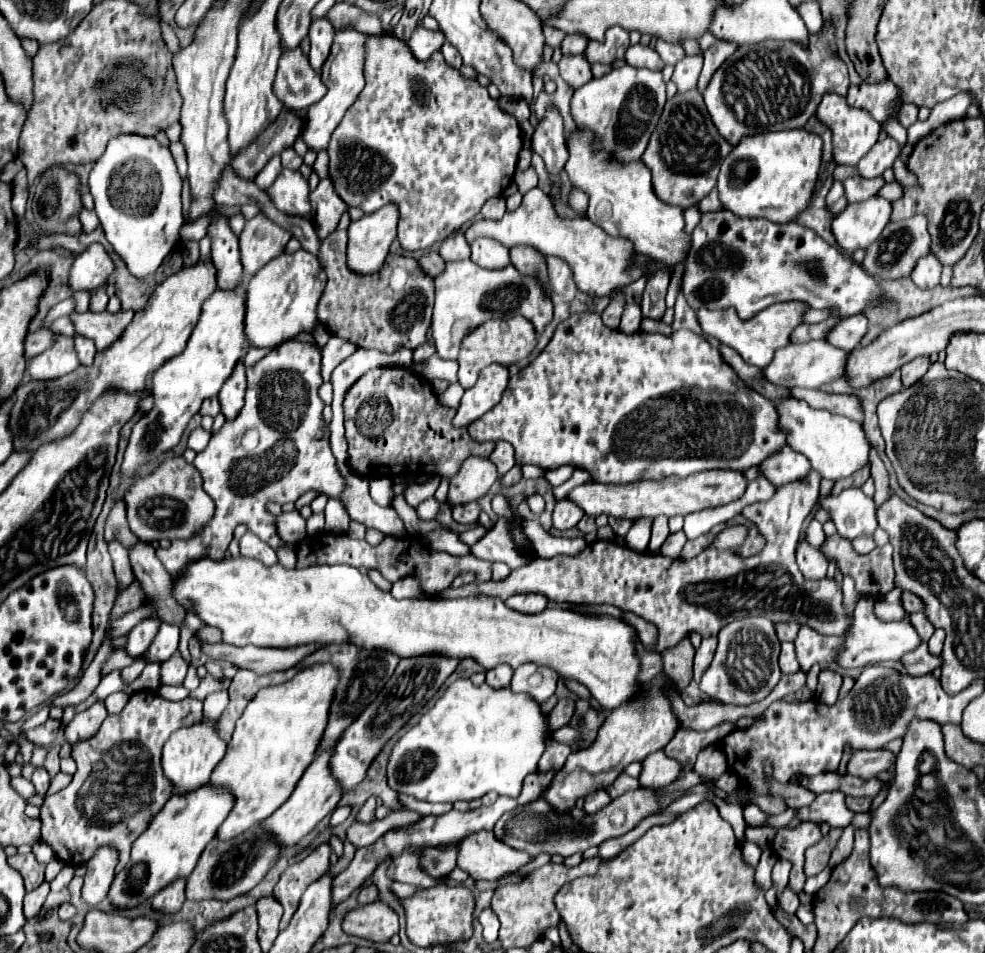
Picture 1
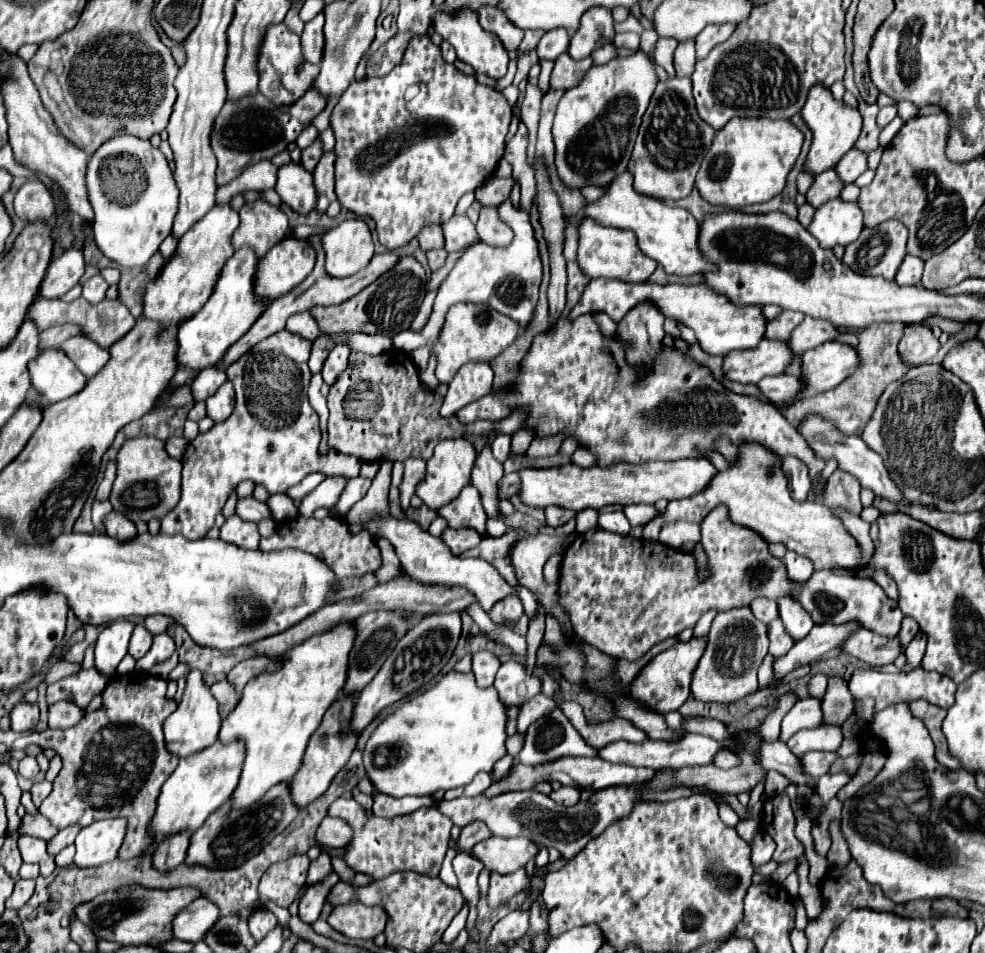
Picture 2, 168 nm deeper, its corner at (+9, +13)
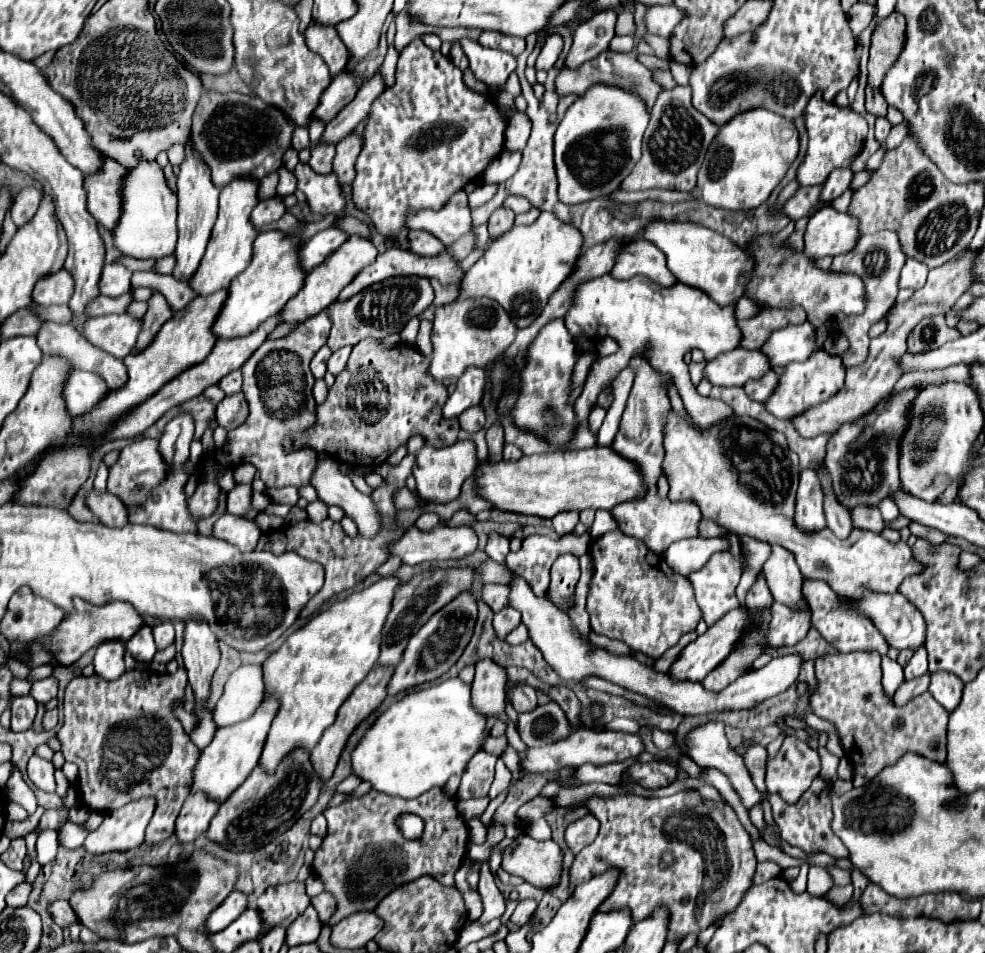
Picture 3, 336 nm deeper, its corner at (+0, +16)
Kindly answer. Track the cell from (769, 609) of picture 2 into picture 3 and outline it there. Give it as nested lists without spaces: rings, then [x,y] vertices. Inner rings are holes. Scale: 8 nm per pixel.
[[[760,576],[754,584],[752,584],[752,588],[748,590],[748,594],[746,594],[746,606],[750,608],[750,610],[762,610],[762,608],[768,608],[768,606],[772,606],[772,596],[770,596],[770,590],[766,588],[766,580]]]

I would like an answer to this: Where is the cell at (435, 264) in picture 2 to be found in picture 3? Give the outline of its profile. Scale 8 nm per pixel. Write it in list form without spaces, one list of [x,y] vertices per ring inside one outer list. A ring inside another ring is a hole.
[[[468,232],[468,234],[462,236],[460,240],[456,240],[456,242],[448,248],[448,252],[452,252],[456,260],[464,260],[474,248],[476,248],[476,238],[474,238],[472,232]]]

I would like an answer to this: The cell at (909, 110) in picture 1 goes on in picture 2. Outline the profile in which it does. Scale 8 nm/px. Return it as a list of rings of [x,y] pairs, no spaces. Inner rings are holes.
[[[897,105],[881,107],[881,111],[879,111],[879,115],[877,115],[877,123],[879,123],[879,127],[885,127],[885,125],[889,125],[895,117],[897,117]]]

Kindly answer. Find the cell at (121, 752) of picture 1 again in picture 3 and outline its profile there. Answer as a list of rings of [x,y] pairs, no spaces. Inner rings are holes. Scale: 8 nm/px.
[[[180,666],[174,674],[152,674],[150,670],[134,668],[124,672],[118,680],[102,680],[100,676],[76,676],[68,682],[64,694],[64,726],[56,734],[62,742],[62,754],[66,762],[74,762],[80,768],[78,790],[84,804],[90,810],[114,810],[142,796],[156,796],[158,808],[146,830],[146,842],[154,844],[174,834],[174,822],[184,800],[192,788],[192,772],[200,758],[200,750],[184,732],[180,720],[174,716],[174,704],[184,702],[184,690],[188,684],[186,670]]]

